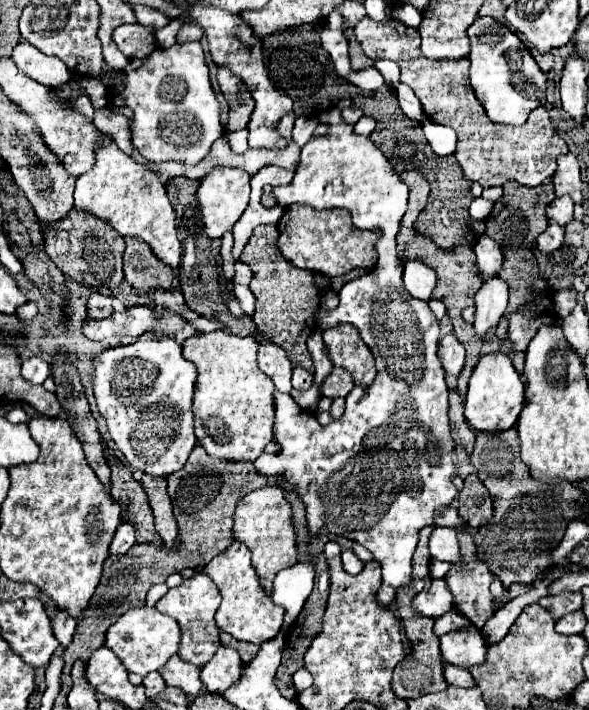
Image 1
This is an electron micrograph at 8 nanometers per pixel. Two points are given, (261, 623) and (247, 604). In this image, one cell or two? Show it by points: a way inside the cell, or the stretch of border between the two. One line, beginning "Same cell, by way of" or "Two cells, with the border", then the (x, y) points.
Same cell, by way of (252, 616)

